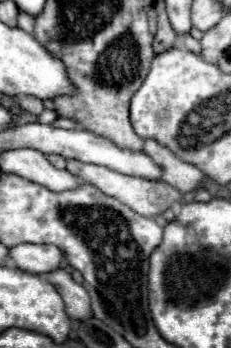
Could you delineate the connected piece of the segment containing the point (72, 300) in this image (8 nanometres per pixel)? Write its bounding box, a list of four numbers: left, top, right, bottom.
[44,270,92,320]

